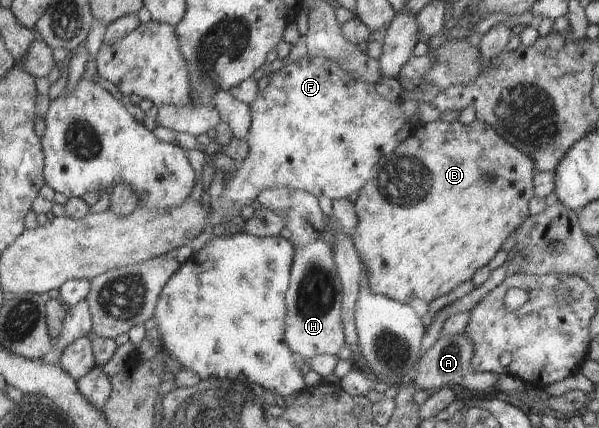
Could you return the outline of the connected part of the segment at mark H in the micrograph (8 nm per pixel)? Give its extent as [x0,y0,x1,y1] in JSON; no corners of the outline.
[284,238,346,361]

